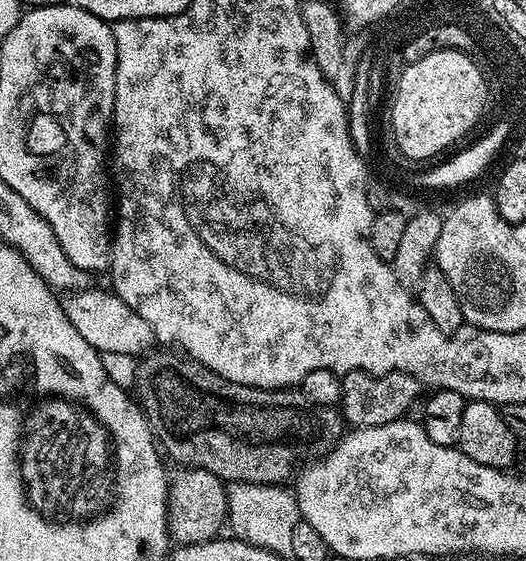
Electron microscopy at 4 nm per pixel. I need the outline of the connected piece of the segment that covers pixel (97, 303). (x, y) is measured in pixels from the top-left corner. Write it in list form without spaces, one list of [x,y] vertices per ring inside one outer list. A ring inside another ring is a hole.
[[[105,289],[76,290],[65,295],[66,315],[68,320],[72,320],[72,328],[76,328],[76,332],[80,332],[80,336],[84,336],[84,340],[88,340],[88,344],[92,344],[92,348],[103,356],[145,355],[156,342],[152,327],[140,317],[140,312],[128,308],[128,304],[124,304],[124,300],[120,300],[113,289]]]

